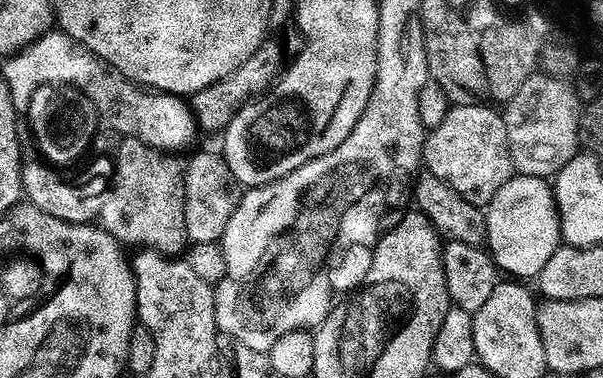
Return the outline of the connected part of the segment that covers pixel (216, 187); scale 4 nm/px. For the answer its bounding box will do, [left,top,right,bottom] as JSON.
[184,151,240,243]

